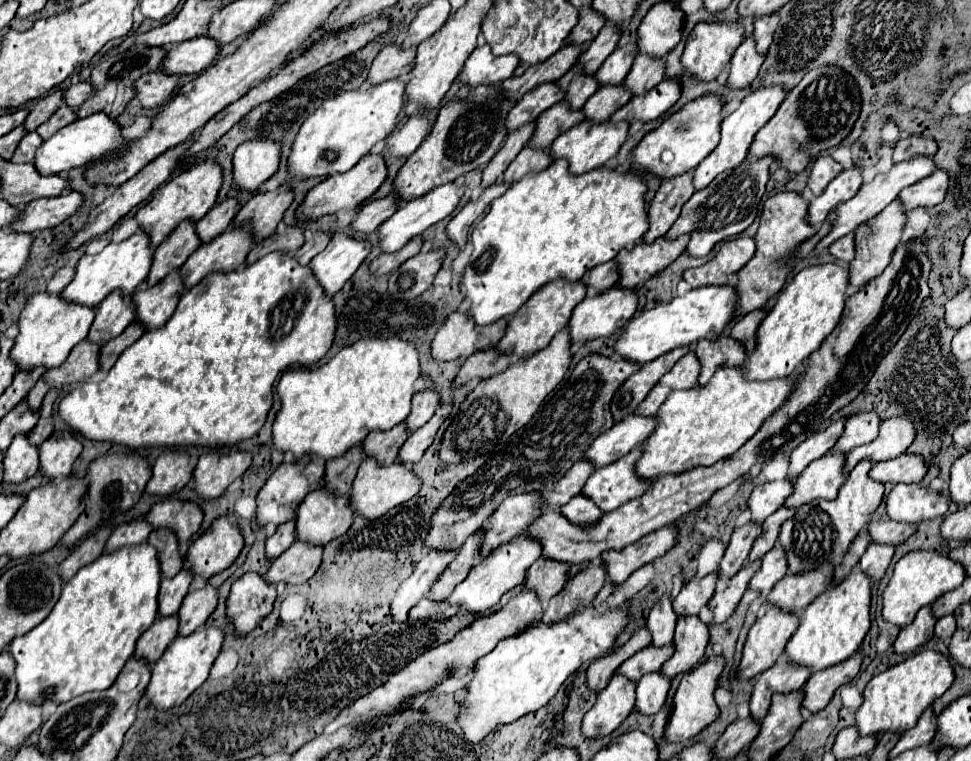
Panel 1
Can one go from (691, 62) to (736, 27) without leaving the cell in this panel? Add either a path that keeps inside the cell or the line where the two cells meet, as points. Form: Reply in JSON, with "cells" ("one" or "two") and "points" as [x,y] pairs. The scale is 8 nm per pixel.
{"cells":"one","points":[[694,68]]}

